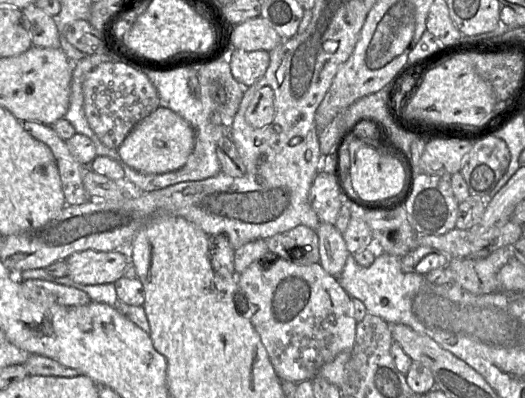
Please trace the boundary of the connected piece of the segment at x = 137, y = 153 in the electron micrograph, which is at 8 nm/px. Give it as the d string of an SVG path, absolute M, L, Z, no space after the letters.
M158 107L137 123L118 148L125 164L144 174L162 174L181 168L191 154L195 133L190 124L174 111Z

